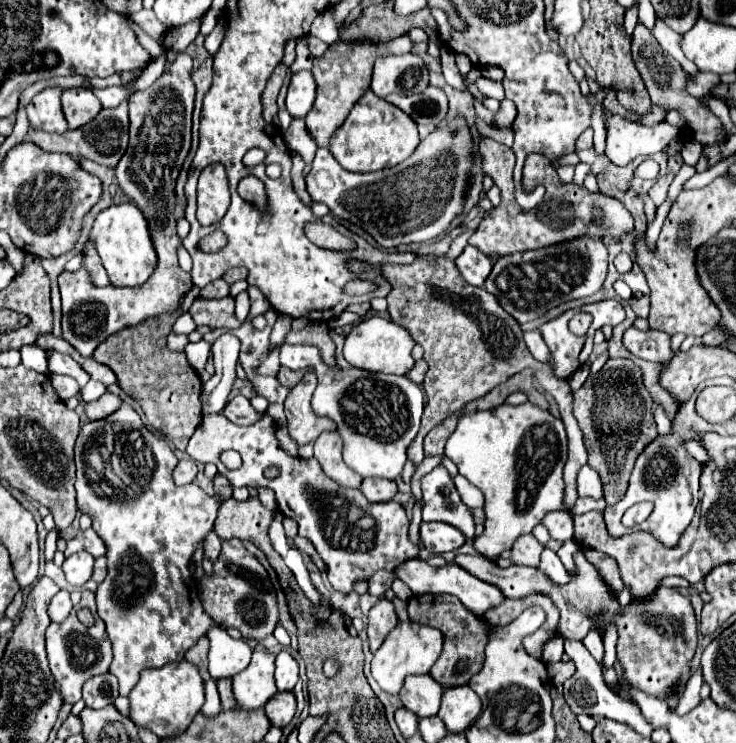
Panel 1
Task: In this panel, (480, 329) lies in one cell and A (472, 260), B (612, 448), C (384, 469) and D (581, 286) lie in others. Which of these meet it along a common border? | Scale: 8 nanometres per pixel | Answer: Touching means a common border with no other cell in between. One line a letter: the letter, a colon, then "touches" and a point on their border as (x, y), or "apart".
A: touches (464, 278)
B: touches (579, 428)
C: touches (420, 421)
D: touches (502, 306)

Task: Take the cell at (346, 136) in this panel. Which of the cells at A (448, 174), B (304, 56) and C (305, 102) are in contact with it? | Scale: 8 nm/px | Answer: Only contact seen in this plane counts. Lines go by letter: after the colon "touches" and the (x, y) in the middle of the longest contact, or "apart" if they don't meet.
A: touches (370, 171)
B: apart
C: apart

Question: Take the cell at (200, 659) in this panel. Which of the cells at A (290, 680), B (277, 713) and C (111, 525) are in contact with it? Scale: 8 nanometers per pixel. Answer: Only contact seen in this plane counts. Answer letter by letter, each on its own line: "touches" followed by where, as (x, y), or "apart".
A: apart
B: apart
C: touches (193, 645)

